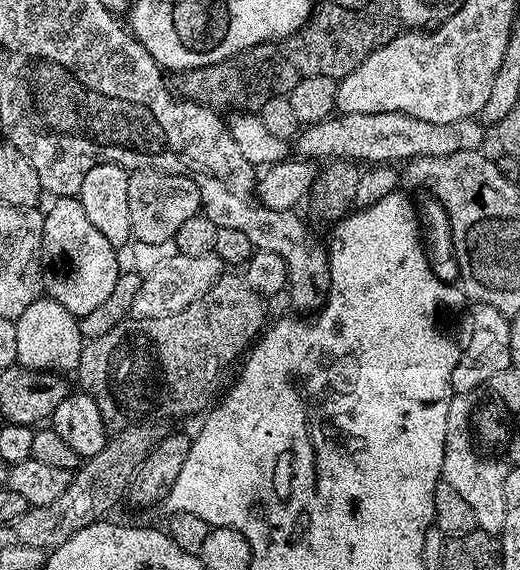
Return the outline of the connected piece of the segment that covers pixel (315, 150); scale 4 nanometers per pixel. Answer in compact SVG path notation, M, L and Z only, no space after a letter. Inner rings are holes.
M381 112L380 114L335 114L329 120L305 125L297 137L296 144L302 147L301 155L311 161L325 158L341 158L363 162L367 165L389 165L396 160L413 162L418 157L455 154L457 151L481 149L483 125L471 118L460 122L433 124L420 118L412 118L403 112Z

